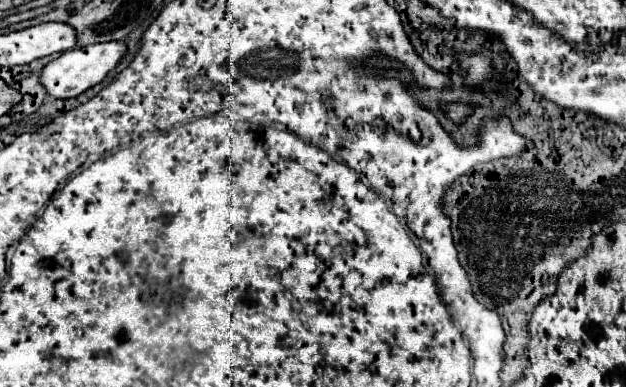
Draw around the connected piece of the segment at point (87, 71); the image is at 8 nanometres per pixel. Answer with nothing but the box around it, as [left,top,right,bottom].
[41,42,125,100]

